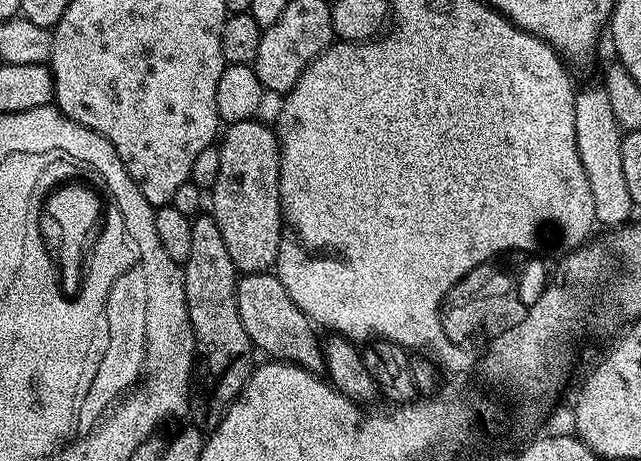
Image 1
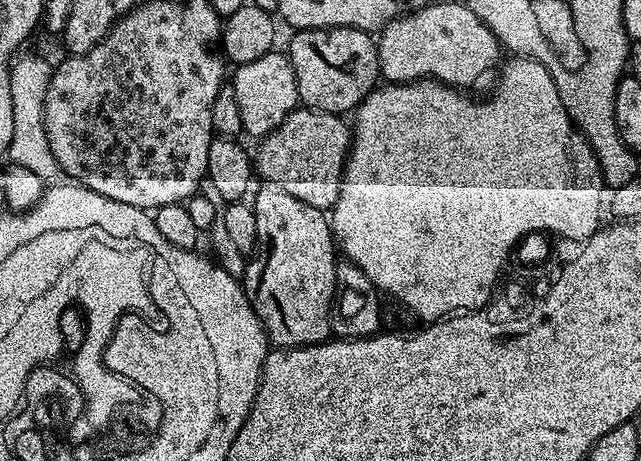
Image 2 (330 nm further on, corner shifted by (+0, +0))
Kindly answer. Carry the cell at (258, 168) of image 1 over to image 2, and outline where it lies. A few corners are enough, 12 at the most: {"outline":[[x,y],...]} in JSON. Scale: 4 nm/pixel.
{"outline":[[297,107],[259,141],[259,179],[306,206],[340,197],[352,133]]}

